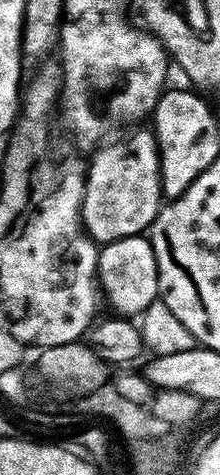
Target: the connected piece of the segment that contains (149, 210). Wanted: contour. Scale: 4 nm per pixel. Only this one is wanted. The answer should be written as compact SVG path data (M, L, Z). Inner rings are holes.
M151 130L136 131L117 143L107 143L99 148L101 151L93 157L92 164L87 164L84 200L80 210L80 219L84 223L86 234L100 245L113 243L122 237L144 235L158 217L166 199L160 180L160 146L156 144L156 136Z

